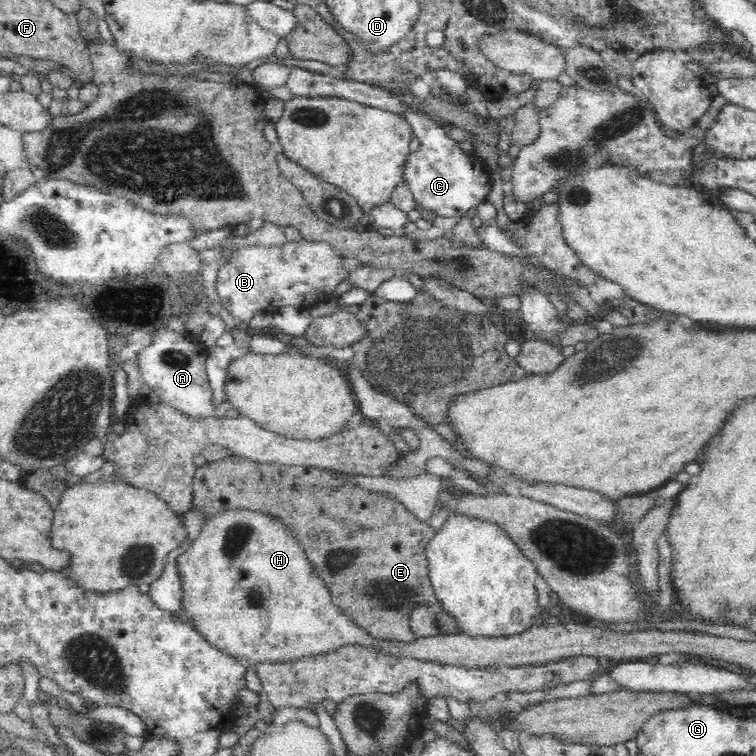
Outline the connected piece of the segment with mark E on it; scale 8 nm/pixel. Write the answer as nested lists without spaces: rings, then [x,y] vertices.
[[[228,456],[222,460],[208,462],[202,467],[198,467],[195,470],[193,478],[193,490],[192,490],[192,508],[202,513],[203,526],[206,525],[211,519],[214,519],[219,513],[226,513],[227,511],[252,511],[268,515],[272,517],[274,521],[284,525],[290,535],[296,539],[308,559],[308,565],[312,567],[314,575],[318,576],[324,581],[329,593],[331,594],[331,601],[334,606],[337,606],[342,613],[348,615],[355,624],[358,624],[361,628],[364,628],[369,634],[372,634],[375,638],[381,640],[398,640],[399,642],[412,642],[416,640],[416,637],[412,635],[410,631],[410,617],[412,610],[418,606],[418,604],[426,604],[430,602],[430,594],[432,594],[432,588],[430,588],[430,579],[428,577],[428,562],[425,556],[426,545],[430,543],[436,536],[437,530],[432,528],[429,521],[421,522],[412,512],[408,511],[394,496],[382,497],[377,492],[362,491],[354,487],[354,484],[350,484],[345,480],[343,473],[335,476],[336,472],[330,470],[322,470],[321,468],[312,468],[311,466],[284,466],[282,464],[257,464],[251,460],[245,458],[238,458],[237,456]]]

